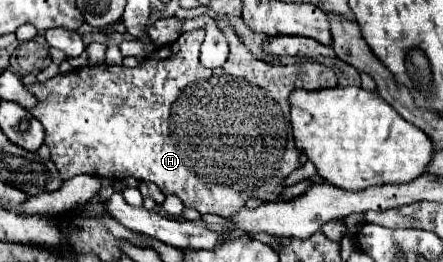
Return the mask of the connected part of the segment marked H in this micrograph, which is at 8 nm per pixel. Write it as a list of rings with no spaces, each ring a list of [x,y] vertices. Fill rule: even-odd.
[[[225,25],[223,31],[227,33],[231,53],[219,69],[207,69],[199,63],[199,45],[203,43],[205,31],[193,29],[183,33],[175,43],[157,47],[155,53],[133,69],[107,63],[85,65],[65,75],[59,73],[45,83],[27,85],[39,99],[39,107],[29,109],[29,113],[45,127],[51,161],[63,179],[81,173],[111,179],[131,175],[137,181],[147,179],[155,183],[163,195],[177,195],[185,207],[221,217],[229,217],[249,199],[281,201],[287,189],[283,181],[301,167],[301,151],[295,145],[289,117],[289,95],[295,89],[319,91],[337,87],[337,77],[333,69],[315,61],[293,65],[261,61],[239,43],[233,27]],[[63,87],[71,87],[65,97]]]

